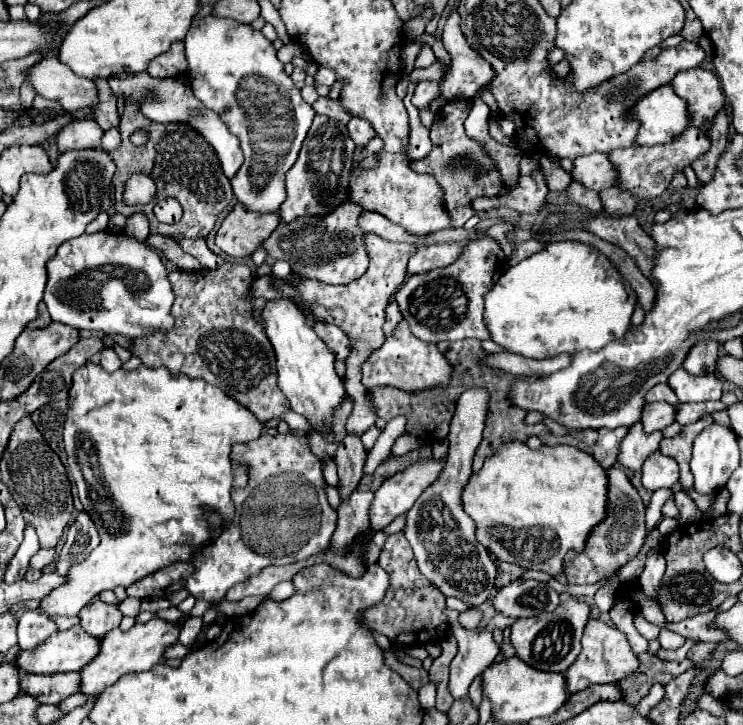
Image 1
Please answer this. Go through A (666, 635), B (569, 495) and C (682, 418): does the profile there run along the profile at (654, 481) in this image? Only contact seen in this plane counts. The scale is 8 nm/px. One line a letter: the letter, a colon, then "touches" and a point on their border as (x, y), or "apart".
A: apart
B: apart
C: apart

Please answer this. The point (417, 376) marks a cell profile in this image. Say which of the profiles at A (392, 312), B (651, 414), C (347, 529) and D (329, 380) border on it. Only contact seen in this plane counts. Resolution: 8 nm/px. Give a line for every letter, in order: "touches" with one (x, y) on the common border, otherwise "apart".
A: touches (393, 328)
B: apart
C: apart
D: apart

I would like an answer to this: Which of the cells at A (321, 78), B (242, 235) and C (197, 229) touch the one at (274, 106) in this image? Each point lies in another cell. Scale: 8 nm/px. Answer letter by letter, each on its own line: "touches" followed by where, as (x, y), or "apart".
A: apart
B: touches (256, 211)
C: touches (231, 187)

